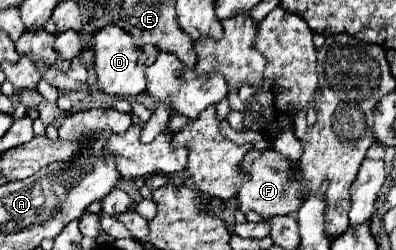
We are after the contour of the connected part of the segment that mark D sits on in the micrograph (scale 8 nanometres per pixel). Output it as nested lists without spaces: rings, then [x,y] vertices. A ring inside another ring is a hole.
[[[108,24],[94,36],[94,66],[98,74],[98,86],[106,94],[116,94],[116,96],[134,96],[146,90],[146,68],[154,64],[158,56],[158,48],[154,46],[142,46],[138,48],[132,42],[132,36],[124,32],[124,28],[116,24]]]

